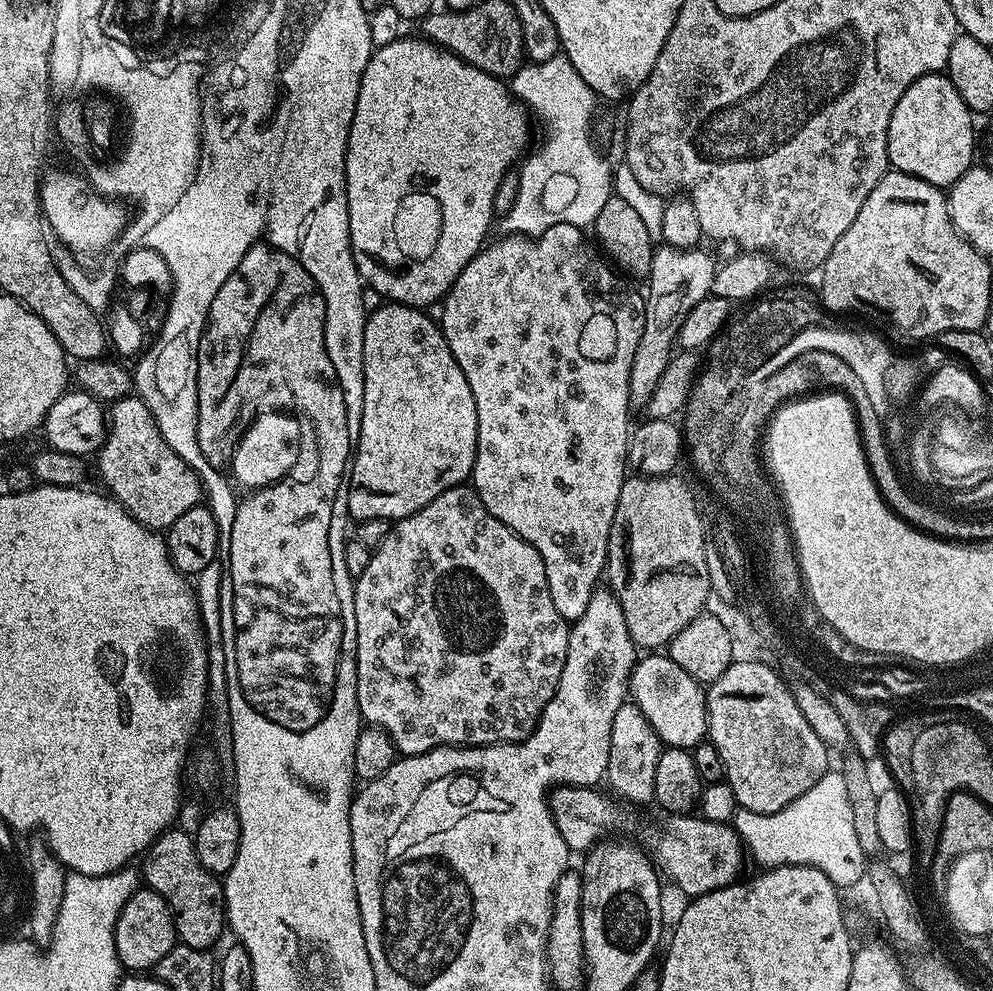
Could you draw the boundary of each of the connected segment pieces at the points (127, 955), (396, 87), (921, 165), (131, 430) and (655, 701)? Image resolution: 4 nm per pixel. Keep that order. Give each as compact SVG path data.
M147 886L137 888L126 906L122 906L122 914L116 916L114 946L121 969L132 974L147 973L155 969L156 964L162 962L162 958L166 958L166 954L170 954L170 950L175 948L177 943L176 927L168 903Z
M427 38L420 40L392 40L373 51L370 62L362 74L354 118L350 122L348 153L346 154L346 194L350 218L352 257L361 281L374 289L381 298L393 304L408 304L411 308L427 309L427 304L443 301L452 289L452 283L466 270L466 266L485 247L489 239L488 227L494 219L494 194L498 182L525 155L528 144L529 113L512 95L509 85L501 77L491 76L467 64L446 48Z
M932 72L928 76L918 78L898 98L898 106L894 106L894 114L890 118L888 131L888 163L895 171L905 172L914 178L922 178L922 182L930 182L935 188L949 189L968 168L973 167L972 147L976 144L976 132L972 129L974 114L962 102L962 94L954 90L954 82L950 82L947 74Z
M135 394L111 401L106 412L108 434L95 457L103 487L140 524L153 530L167 530L178 518L202 500L200 475L162 438L154 414Z
M644 654L637 659L628 679L631 699L646 714L661 745L670 748L696 747L708 734L708 698L697 680L690 678L667 654Z

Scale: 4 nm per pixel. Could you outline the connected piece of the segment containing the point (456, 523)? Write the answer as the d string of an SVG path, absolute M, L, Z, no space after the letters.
M467 483L459 484L442 494L438 494L438 498L434 498L434 502L430 502L430 506L422 506L422 510L418 510L414 514L393 523L391 530L386 534L386 538L374 549L370 558L370 566L366 566L366 570L362 570L355 577L354 618L356 619L356 693L358 694L360 718L365 725L382 729L392 739L400 756L417 756L435 748L447 748L449 746L518 744L521 740L528 739L528 735L536 729L536 724L540 721L540 715L546 706L546 702L550 702L550 698L556 692L556 687L562 678L562 670L566 666L566 658L568 657L570 624L569 621L562 618L562 614L558 614L558 610L554 610L554 598L550 598L550 586L546 582L546 566L542 562L538 550L534 550L534 546L527 544L521 536L514 534L502 522L498 522L498 518L494 518L494 514L490 514L490 510L486 510L486 506L482 502L480 495L476 493L476 489Z

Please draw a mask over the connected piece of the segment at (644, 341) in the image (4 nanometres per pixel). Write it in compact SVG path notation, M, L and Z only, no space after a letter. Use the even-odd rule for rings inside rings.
M660 246L652 253L650 274L646 278L644 329L638 350L634 350L634 366L630 366L628 402L633 409L643 409L647 405L650 394L654 394L654 386L658 386L658 378L662 378L662 370L671 362L678 344L677 325L698 302L710 295L718 264L711 251L702 249L700 246L683 250Z

